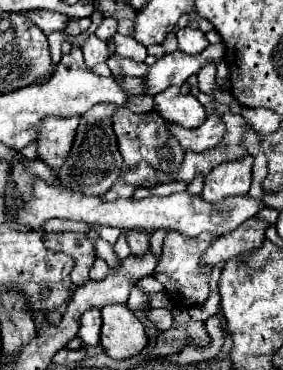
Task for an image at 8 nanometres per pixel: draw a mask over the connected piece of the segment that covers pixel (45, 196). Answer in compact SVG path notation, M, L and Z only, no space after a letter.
M38 177L36 187L34 187L34 197L28 203L20 203L16 209L16 219L18 223L26 225L28 229L40 229L40 225L48 219L72 219L72 221L82 221L82 223L98 223L98 225L110 225L110 227L138 227L138 229L170 229L170 231L180 231L186 237L198 237L200 233L208 231L214 237L222 237L230 231L234 231L240 223L246 219L254 217L260 209L264 209L262 201L250 199L250 197L228 197L226 201L218 205L206 203L198 195L188 195L186 191L182 193L172 193L168 197L146 197L140 201L134 199L116 199L116 201L102 201L100 197L86 197L82 193L64 189L64 187L50 187Z

